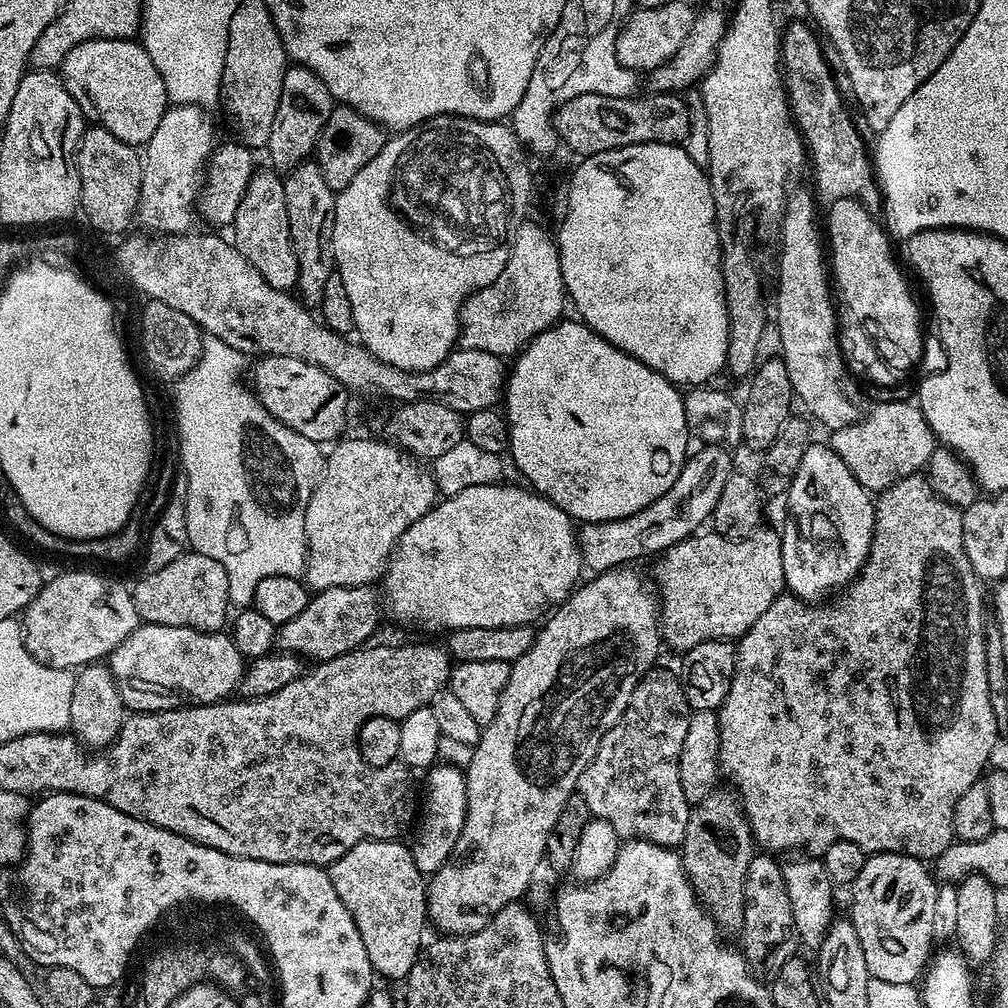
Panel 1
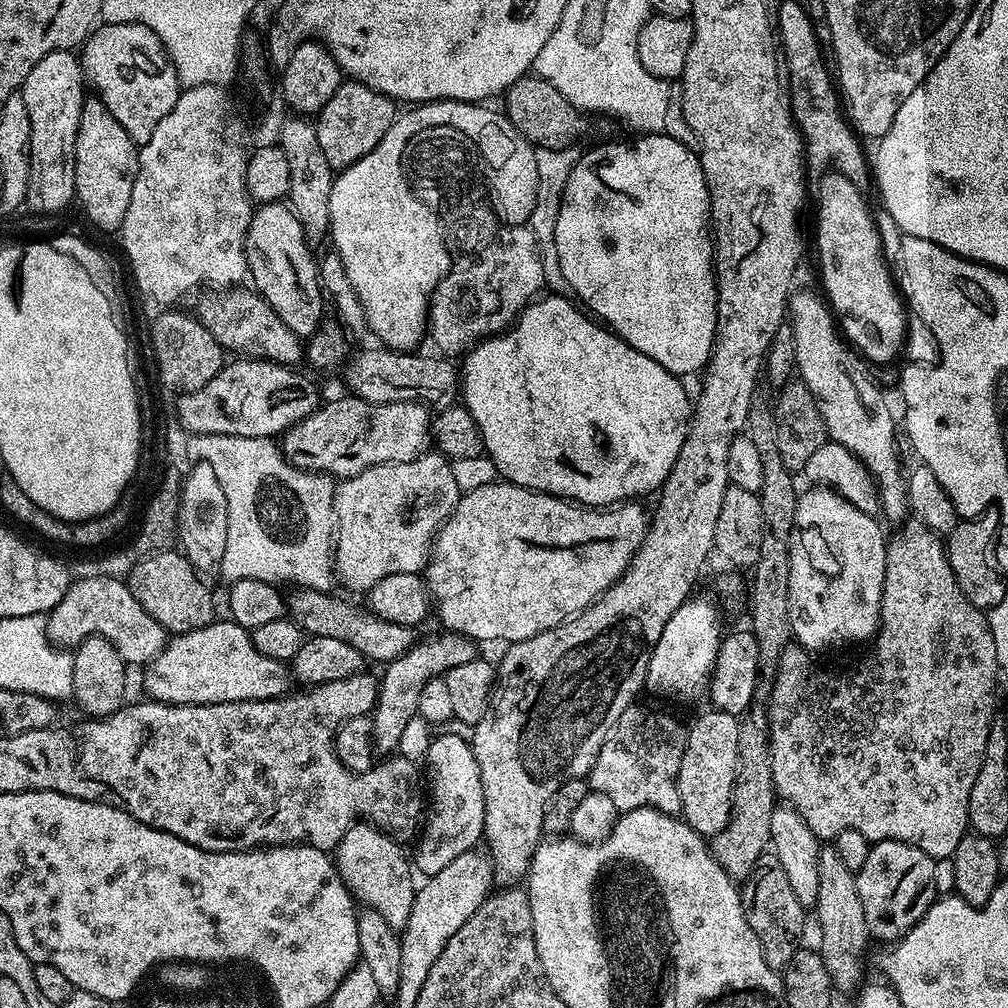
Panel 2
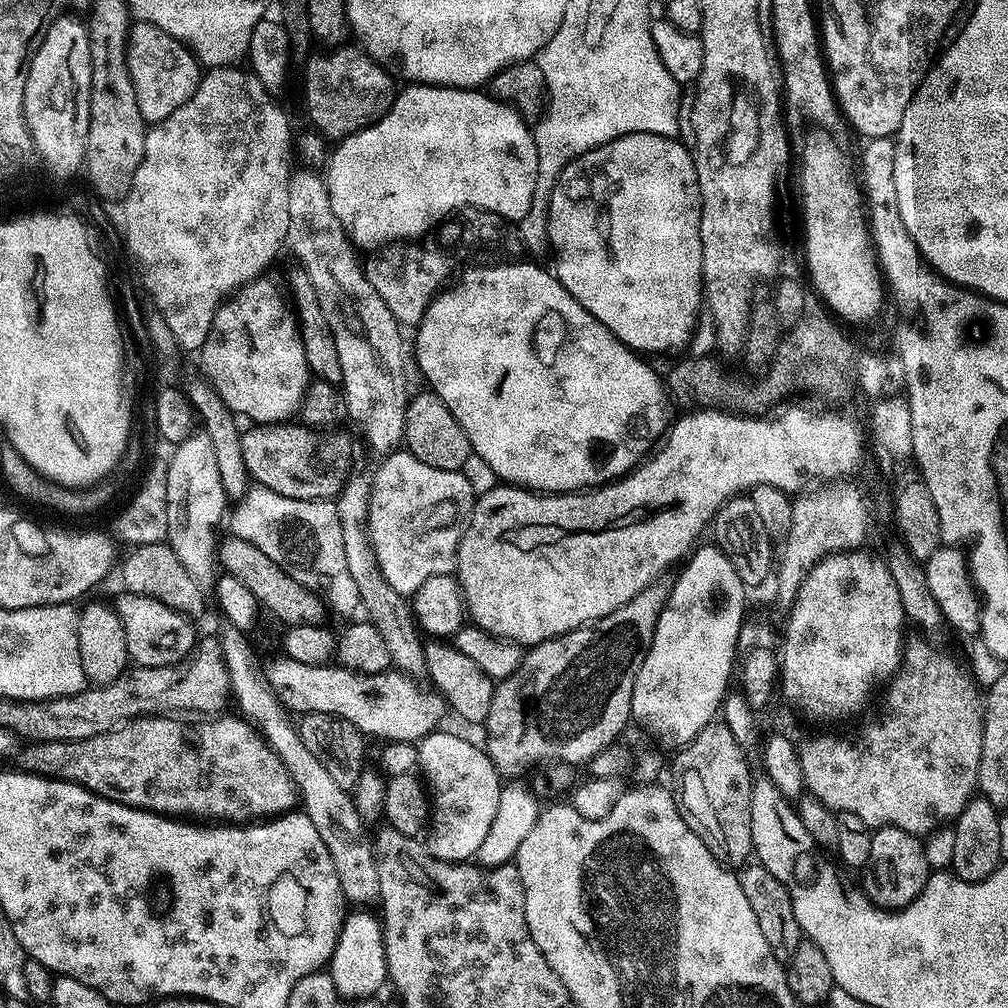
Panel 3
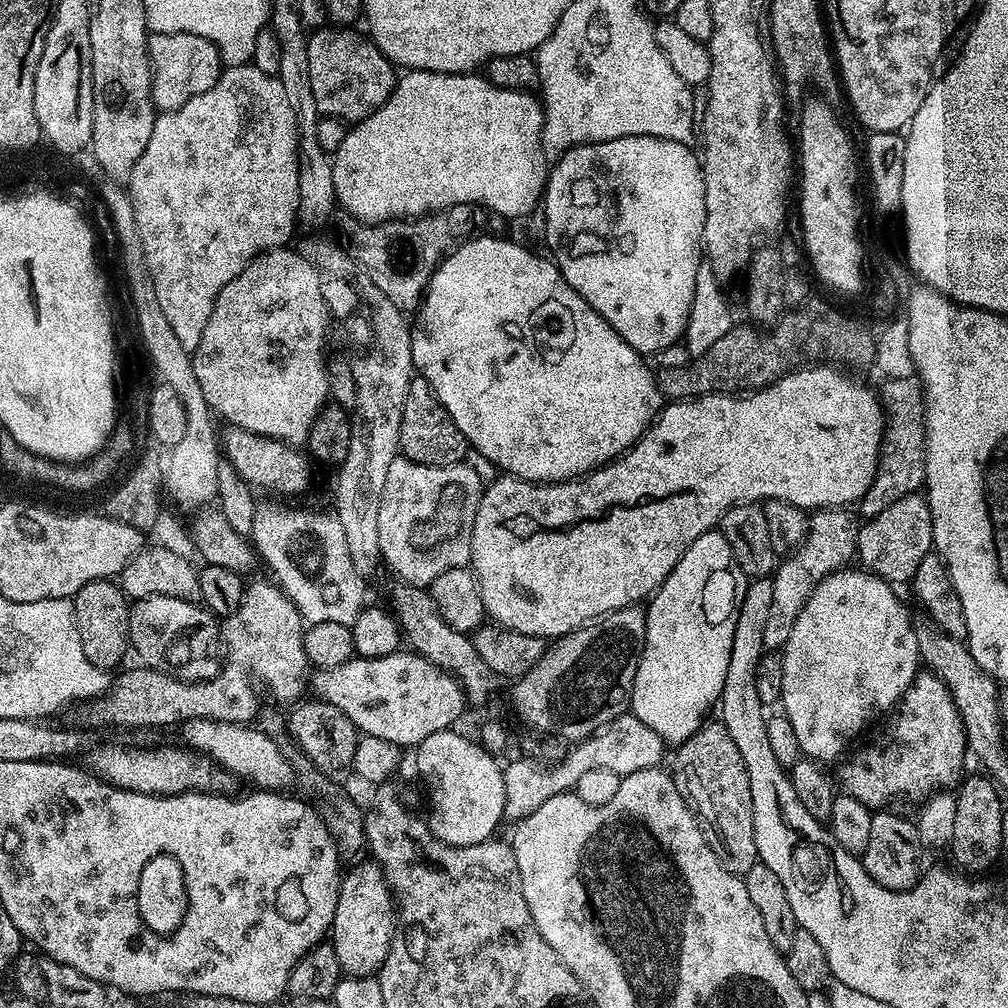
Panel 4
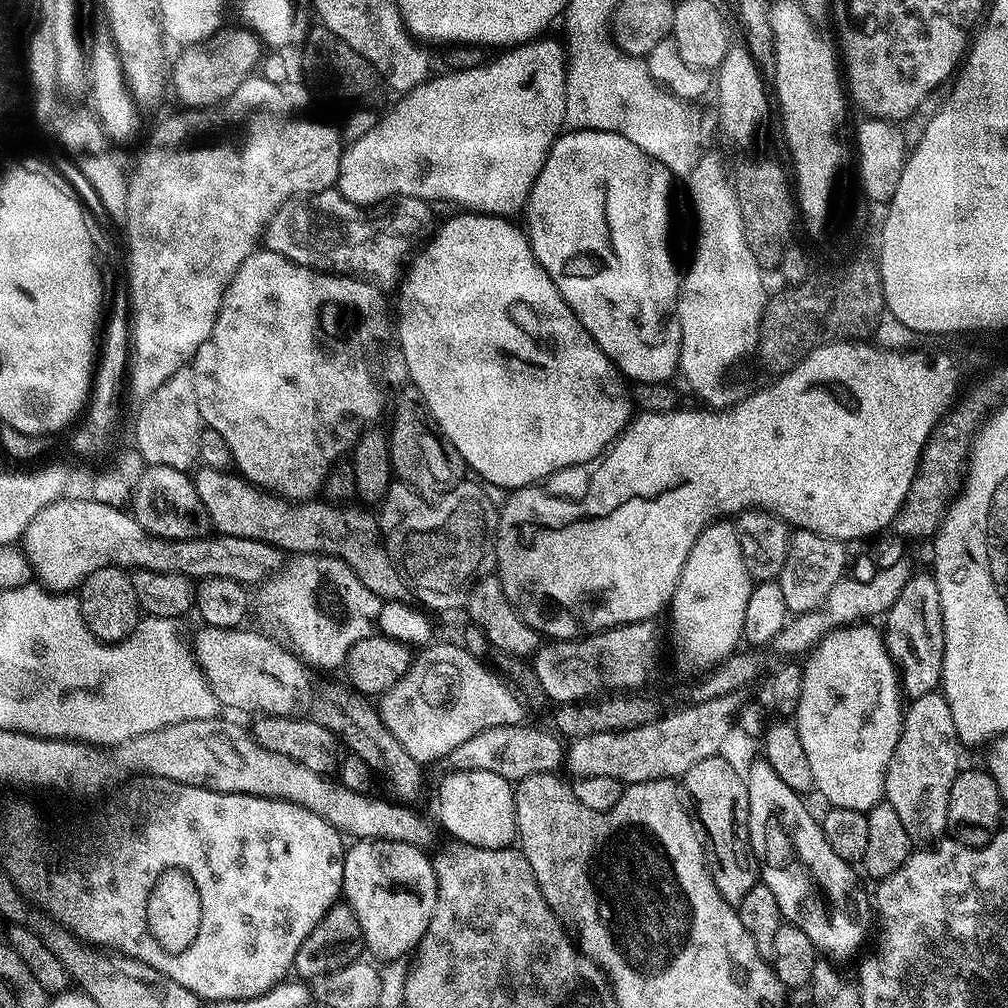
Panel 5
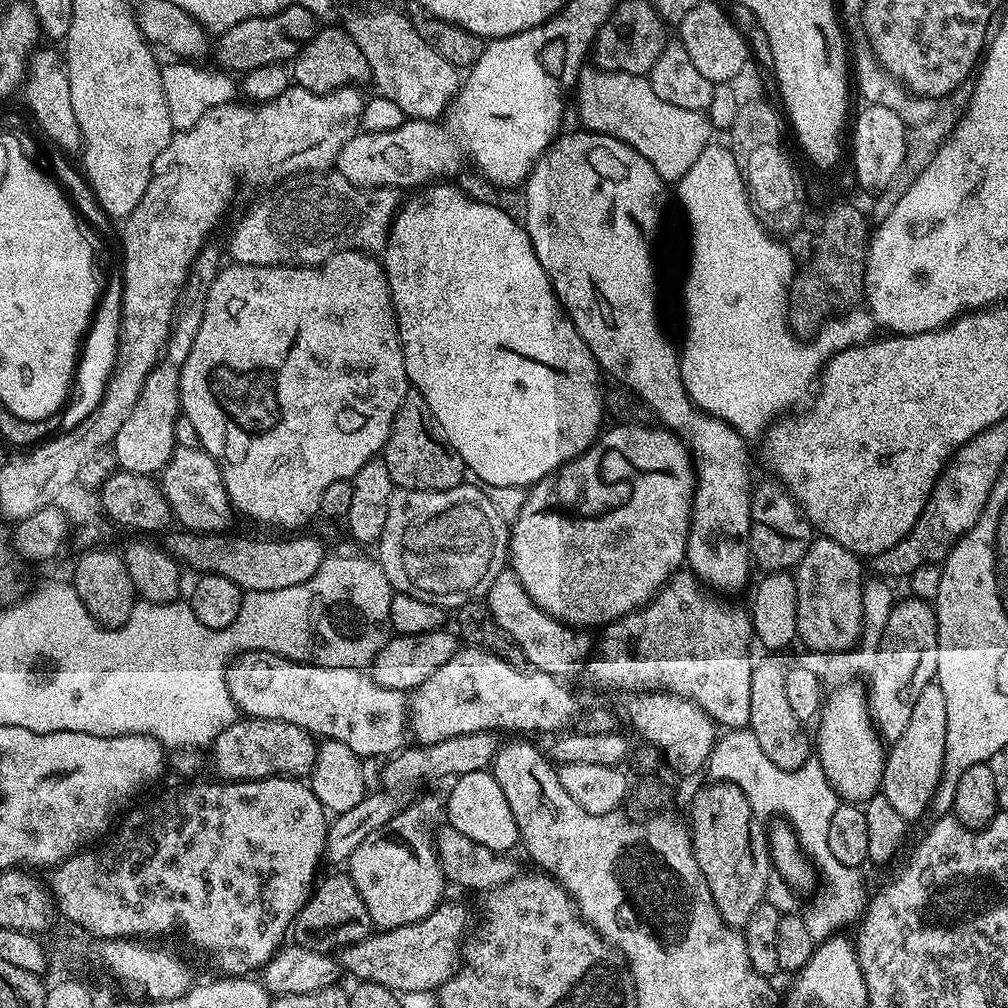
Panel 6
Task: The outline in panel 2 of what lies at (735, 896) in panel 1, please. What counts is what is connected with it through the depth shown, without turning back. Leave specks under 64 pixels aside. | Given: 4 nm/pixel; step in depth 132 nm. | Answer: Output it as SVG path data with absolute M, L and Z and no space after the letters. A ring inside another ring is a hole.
M759 706L749 708L740 720L738 730L740 765L736 767L736 785L732 791L732 817L726 827L710 840L716 861L737 882L747 880L750 870L754 870L754 862L765 855L770 844L770 814L778 807L768 738L767 711Z

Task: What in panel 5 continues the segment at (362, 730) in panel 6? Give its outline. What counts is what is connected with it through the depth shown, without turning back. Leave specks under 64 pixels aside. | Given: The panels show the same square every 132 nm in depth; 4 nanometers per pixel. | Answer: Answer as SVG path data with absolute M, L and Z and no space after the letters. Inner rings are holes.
M200 626L196 632L196 641L190 648L194 653L197 667L204 676L204 683L217 705L237 708L240 712L256 712L270 716L288 716L291 708L300 700L300 691L304 688L305 663L283 643L275 644L268 636L260 632L247 632L247 627L210 628Z

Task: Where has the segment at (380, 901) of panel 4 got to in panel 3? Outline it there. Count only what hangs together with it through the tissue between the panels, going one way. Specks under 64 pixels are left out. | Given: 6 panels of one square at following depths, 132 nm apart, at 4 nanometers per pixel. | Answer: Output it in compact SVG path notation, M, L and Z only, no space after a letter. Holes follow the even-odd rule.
M352 910L345 915L344 925L340 931L340 937L336 943L336 949L330 961L330 971L332 982L336 987L337 997L346 998L345 1001L366 1000L377 995L383 984L388 980L388 963L384 957L384 929L381 921L374 917L364 914L362 910Z

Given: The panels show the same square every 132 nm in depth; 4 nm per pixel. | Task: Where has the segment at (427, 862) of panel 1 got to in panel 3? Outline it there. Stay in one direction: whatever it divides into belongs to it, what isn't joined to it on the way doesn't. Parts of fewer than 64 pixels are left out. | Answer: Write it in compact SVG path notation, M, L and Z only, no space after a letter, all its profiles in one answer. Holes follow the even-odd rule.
M444 731L430 732L418 744L418 768L430 793L426 847L428 853L439 860L468 862L475 857L478 846L482 846L490 830L490 822L494 822L502 778L481 745L479 748L452 732Z

